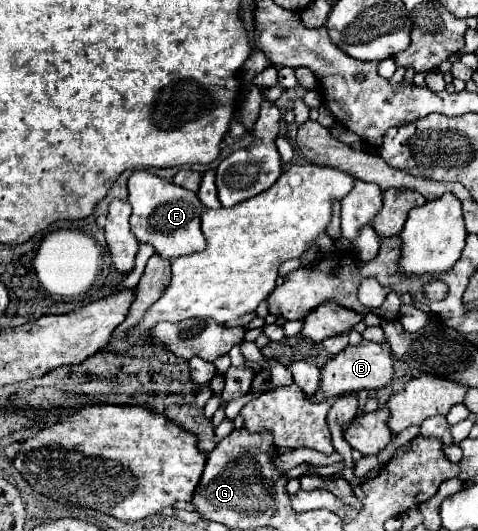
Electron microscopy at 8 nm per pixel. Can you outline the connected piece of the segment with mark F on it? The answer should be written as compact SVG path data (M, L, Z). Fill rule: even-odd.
M133 171L133 175L129 177L129 203L133 207L131 213L131 233L137 237L139 243L149 243L155 247L155 253L163 259L177 259L183 255L191 255L191 253L199 253L207 247L207 239L203 237L201 231L201 213L203 213L203 203L199 201L199 197L193 191L187 191L167 179L161 179L149 171Z

